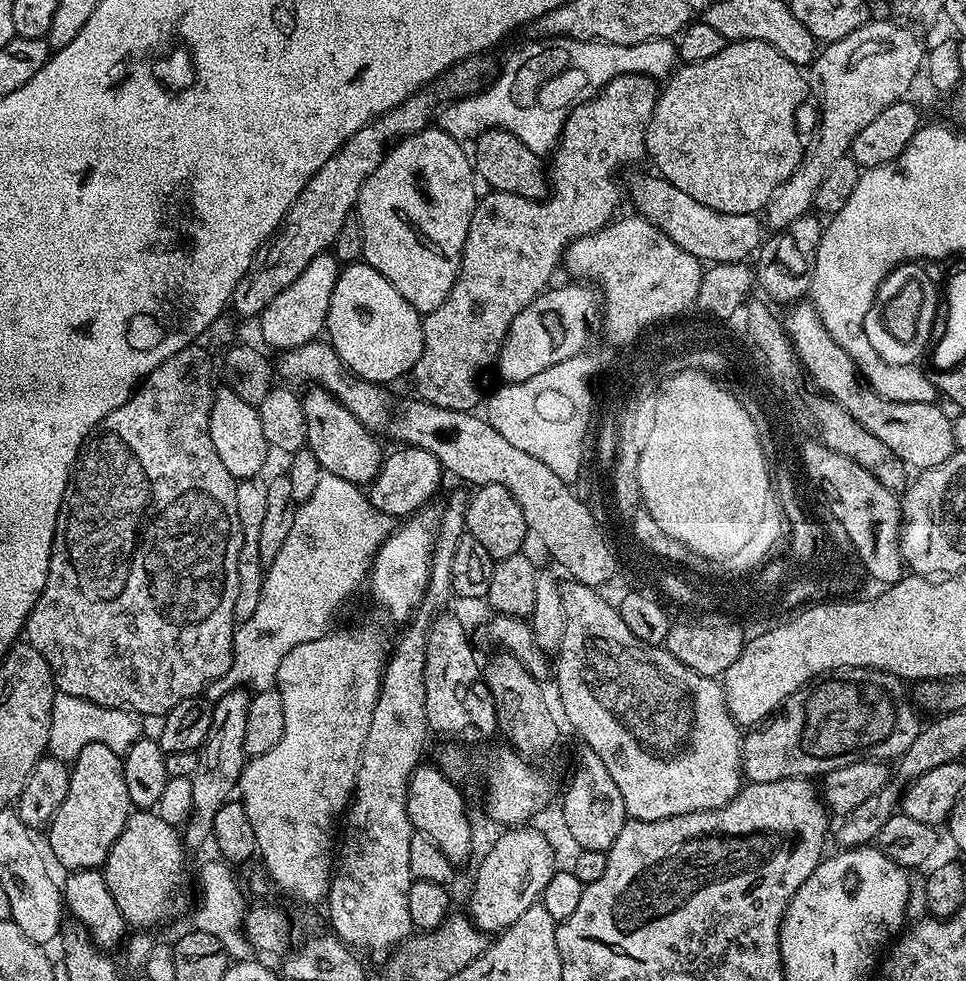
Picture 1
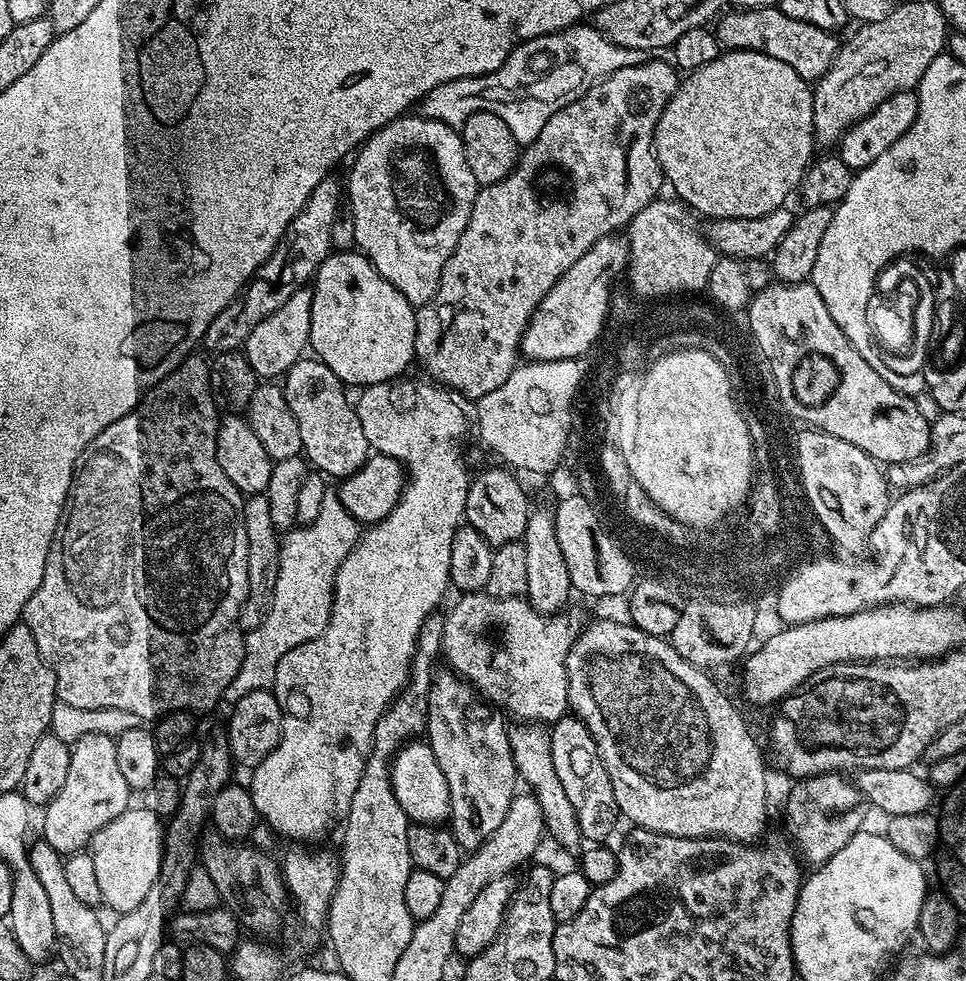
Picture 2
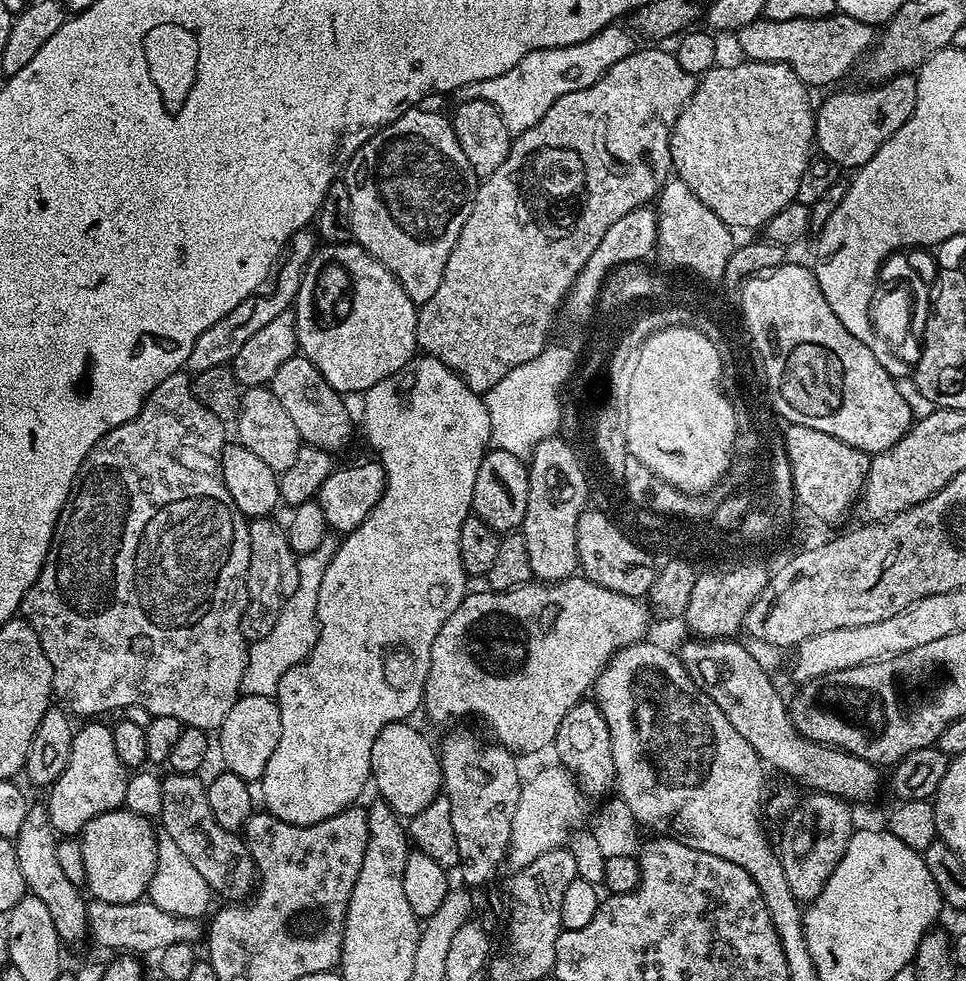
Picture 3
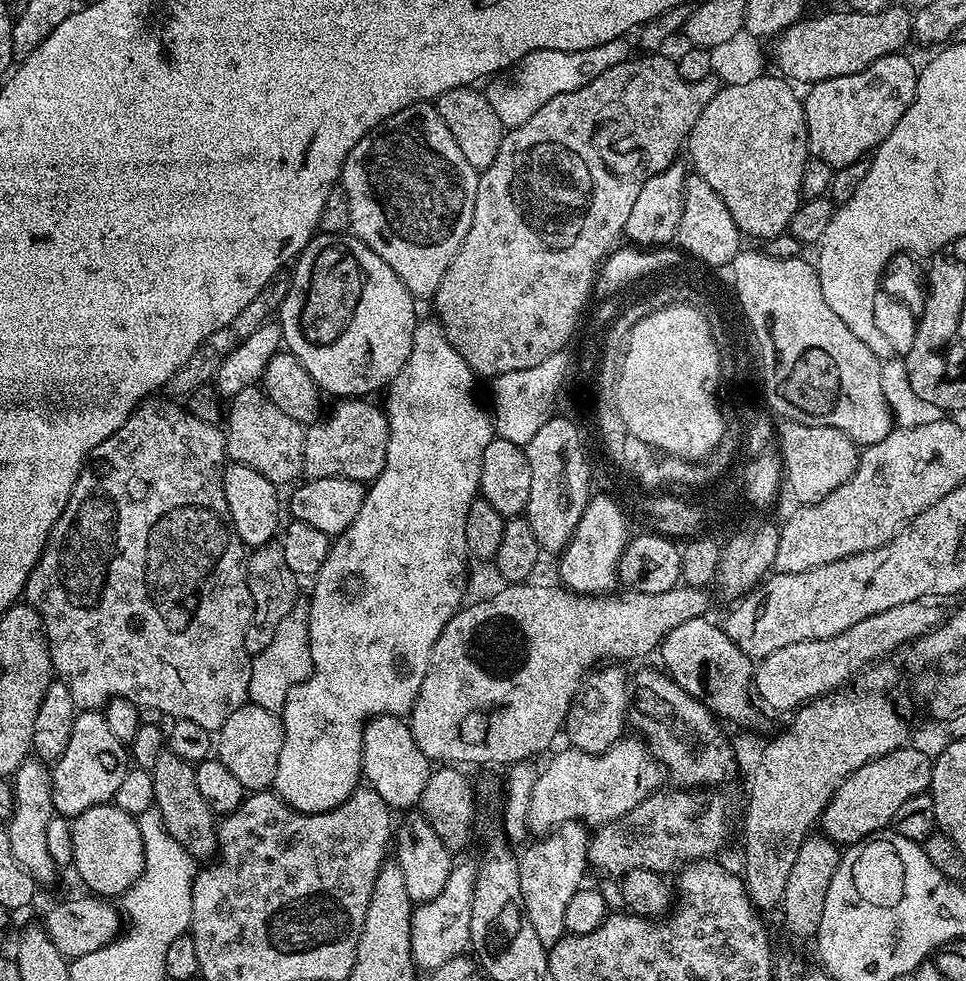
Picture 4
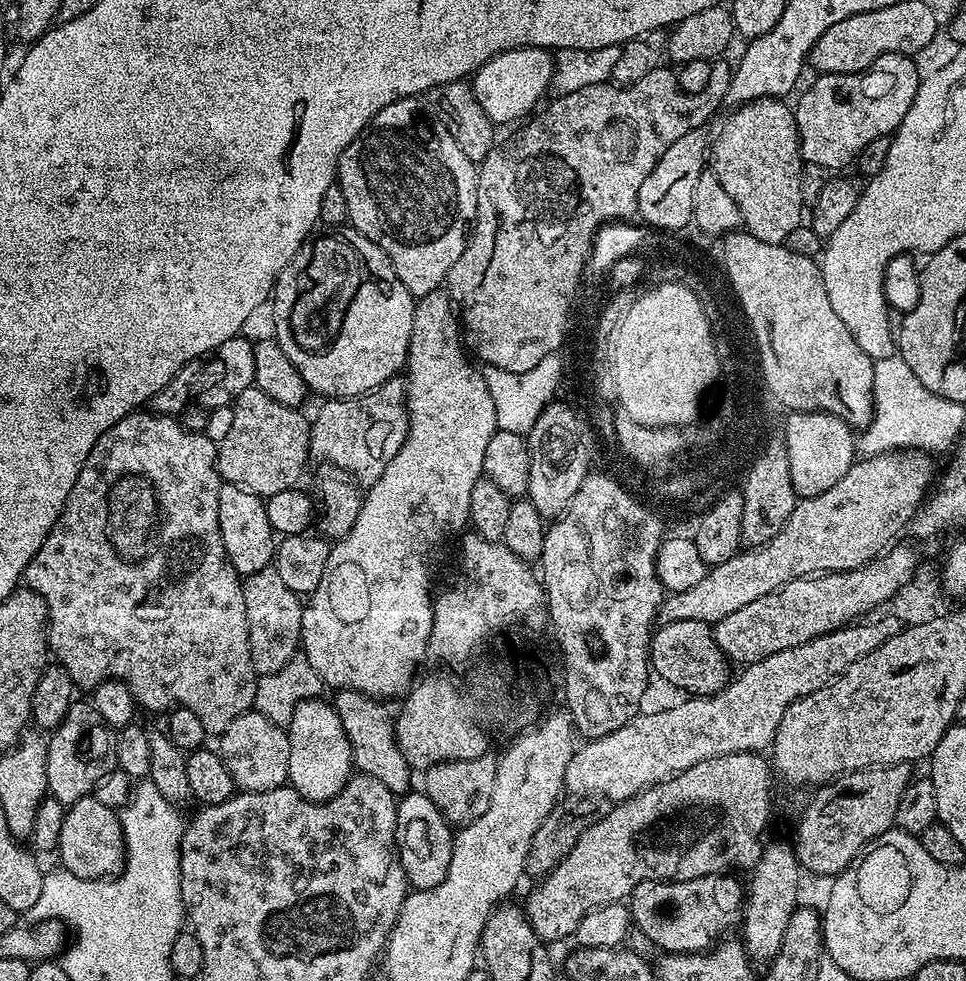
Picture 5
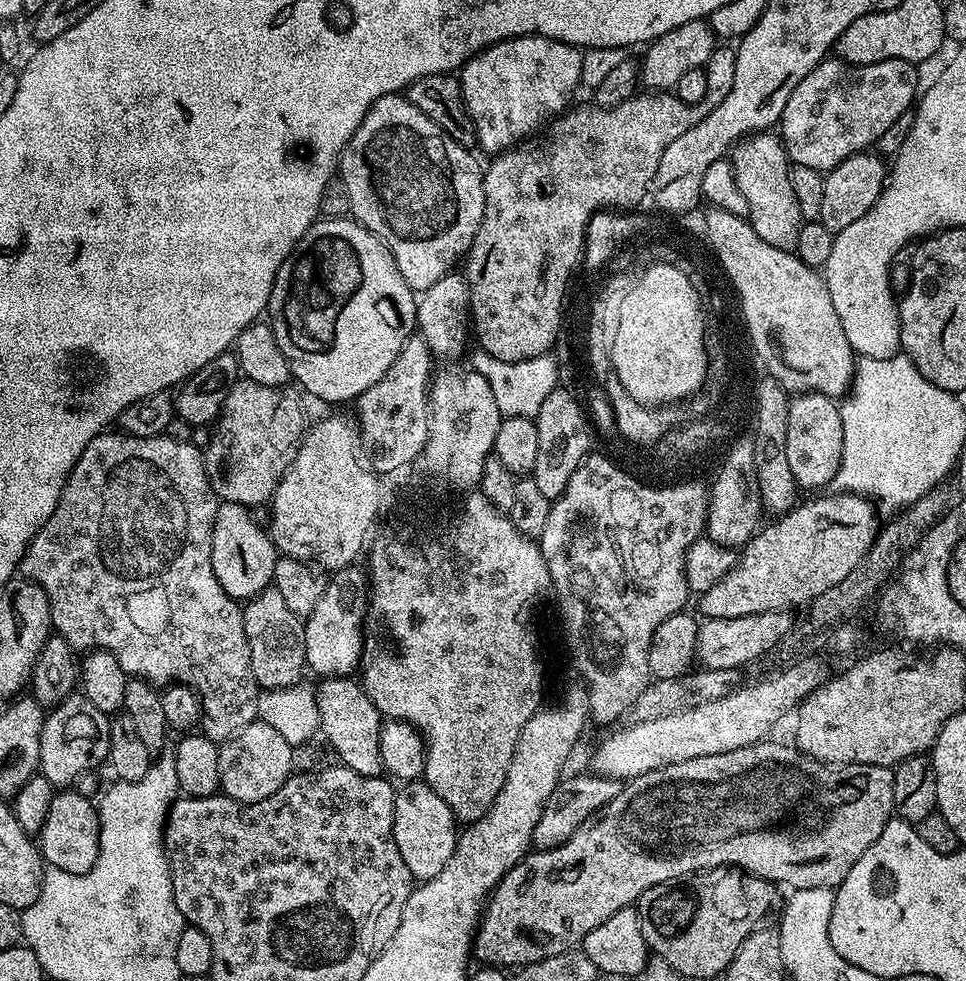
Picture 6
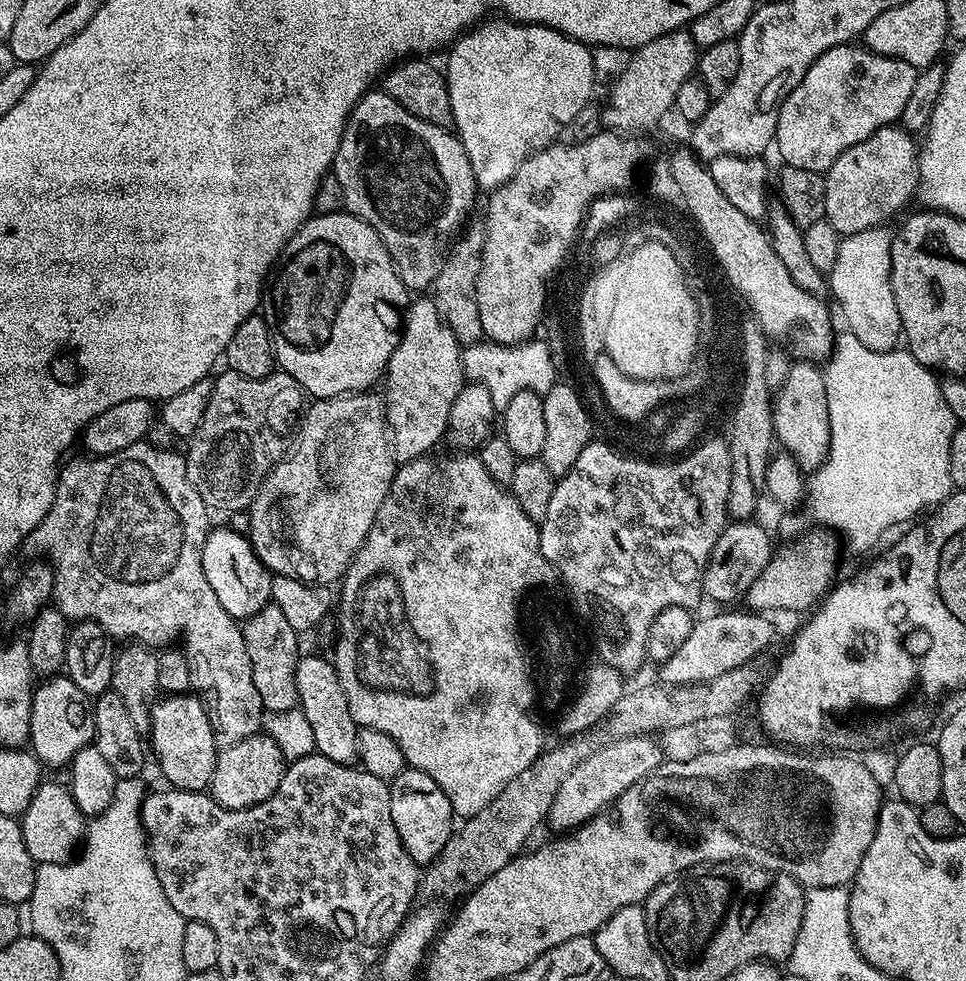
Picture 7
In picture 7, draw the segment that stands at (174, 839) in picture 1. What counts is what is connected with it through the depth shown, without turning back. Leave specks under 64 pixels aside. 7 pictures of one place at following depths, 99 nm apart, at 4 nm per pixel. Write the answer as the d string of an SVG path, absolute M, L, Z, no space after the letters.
M42 782L30 798L30 806L18 820L26 850L37 865L66 864L77 855L86 836L86 817L72 797L71 787Z

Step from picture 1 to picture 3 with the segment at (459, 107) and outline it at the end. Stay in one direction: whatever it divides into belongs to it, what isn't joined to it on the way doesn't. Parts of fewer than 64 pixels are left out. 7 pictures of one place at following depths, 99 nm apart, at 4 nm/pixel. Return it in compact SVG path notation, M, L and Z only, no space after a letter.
M619 23L606 26L598 30L594 38L590 38L581 44L574 46L562 46L561 48L547 48L546 50L534 50L513 66L506 70L506 74L498 74L498 78L486 78L482 82L467 84L461 88L458 96L460 100L485 100L490 102L502 114L502 122L506 122L509 132L519 134L524 132L534 122L562 98L562 94L570 94L574 90L586 87L590 81L599 80L601 71L609 68L614 61L628 55L629 45L616 44L611 48L608 40L624 40L628 36L627 27L620 28Z

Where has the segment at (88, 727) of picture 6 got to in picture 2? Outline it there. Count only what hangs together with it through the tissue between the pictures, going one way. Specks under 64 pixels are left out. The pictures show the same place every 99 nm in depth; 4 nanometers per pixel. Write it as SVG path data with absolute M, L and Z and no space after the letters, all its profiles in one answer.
M86 734L71 745L70 771L62 790L43 809L44 832L42 839L61 857L85 851L106 822L114 822L130 806L134 793L126 786L126 778L118 767L116 741L106 734Z

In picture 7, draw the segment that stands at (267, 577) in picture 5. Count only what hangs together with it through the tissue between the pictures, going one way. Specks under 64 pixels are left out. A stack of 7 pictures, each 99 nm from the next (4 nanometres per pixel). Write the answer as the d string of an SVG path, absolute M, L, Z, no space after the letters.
M269 602L258 614L243 621L244 645L246 654L250 654L250 666L254 687L258 689L258 698L262 698L265 712L290 712L298 704L298 686L295 682L296 662L301 655L301 637L290 626L290 621L282 615L278 606Z

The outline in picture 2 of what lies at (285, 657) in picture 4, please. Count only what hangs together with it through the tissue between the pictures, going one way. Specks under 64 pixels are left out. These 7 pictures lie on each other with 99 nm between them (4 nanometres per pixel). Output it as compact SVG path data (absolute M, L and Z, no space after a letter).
M330 494L322 498L322 510L318 510L318 518L314 518L311 526L293 527L283 537L272 606L262 623L245 635L244 661L224 691L225 701L235 702L254 690L271 689L276 683L276 667L282 662L282 654L318 638L322 630L326 630L332 613L336 571L354 543L352 527L352 516L345 510L339 495Z

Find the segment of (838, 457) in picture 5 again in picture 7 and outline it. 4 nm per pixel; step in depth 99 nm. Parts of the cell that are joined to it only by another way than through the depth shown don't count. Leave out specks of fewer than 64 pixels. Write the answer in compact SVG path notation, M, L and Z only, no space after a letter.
M812 362L793 363L792 369L786 374L786 382L775 389L772 401L772 425L776 431L776 440L787 452L796 457L801 469L815 470L821 468L830 450L830 414L826 410L826 382L823 371Z

